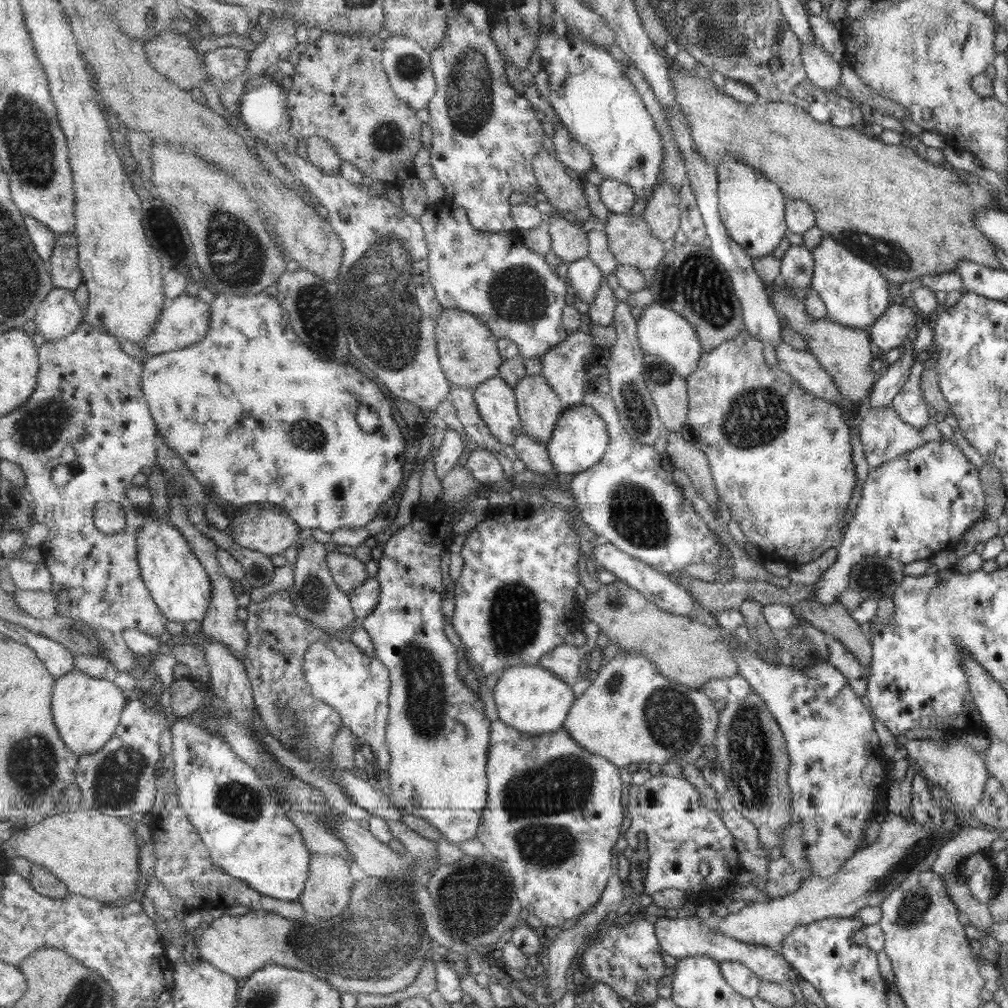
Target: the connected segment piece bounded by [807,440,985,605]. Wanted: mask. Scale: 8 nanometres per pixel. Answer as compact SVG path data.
M952 440L924 442L910 452L879 463L870 469L867 478L861 483L856 513L851 516L845 532L841 534L840 544L836 546L835 562L821 574L814 584L812 596L807 599L824 605L837 603L842 590L848 588L849 569L866 556L887 557L907 564L932 558L941 550L949 552L961 540L963 533L983 516L984 492L978 479L978 468L965 459Z

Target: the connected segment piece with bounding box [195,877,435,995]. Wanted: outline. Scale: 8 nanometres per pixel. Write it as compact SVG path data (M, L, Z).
M366 877L355 883L350 905L341 912L341 914L338 914L329 920L312 916L311 920L302 923L301 921L289 920L276 912L257 909L238 916L231 916L224 913L221 915L221 918L214 919L210 922L210 926L205 928L201 936L195 940L195 946L199 950L201 958L205 959L207 962L214 963L215 968L226 971L227 974L231 974L231 976L238 978L240 981L248 979L257 969L262 969L265 965L278 964L316 974L323 980L329 981L337 990L340 990L341 993L349 992L354 994L361 992L390 995L394 992L409 988L409 986L417 980L419 973L423 970L423 966L425 966L425 962L427 962L427 958L429 958L429 954L433 954L433 948L435 948L432 946L432 938L429 938L429 936L427 926L425 926L425 918L423 918L421 910L417 908L416 896L403 879Z

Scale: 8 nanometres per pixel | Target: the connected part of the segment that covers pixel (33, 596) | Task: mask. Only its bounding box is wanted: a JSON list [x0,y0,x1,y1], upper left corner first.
[13,589,59,619]

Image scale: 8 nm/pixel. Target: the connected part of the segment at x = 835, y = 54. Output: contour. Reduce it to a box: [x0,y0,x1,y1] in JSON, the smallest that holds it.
[807,15,844,61]

